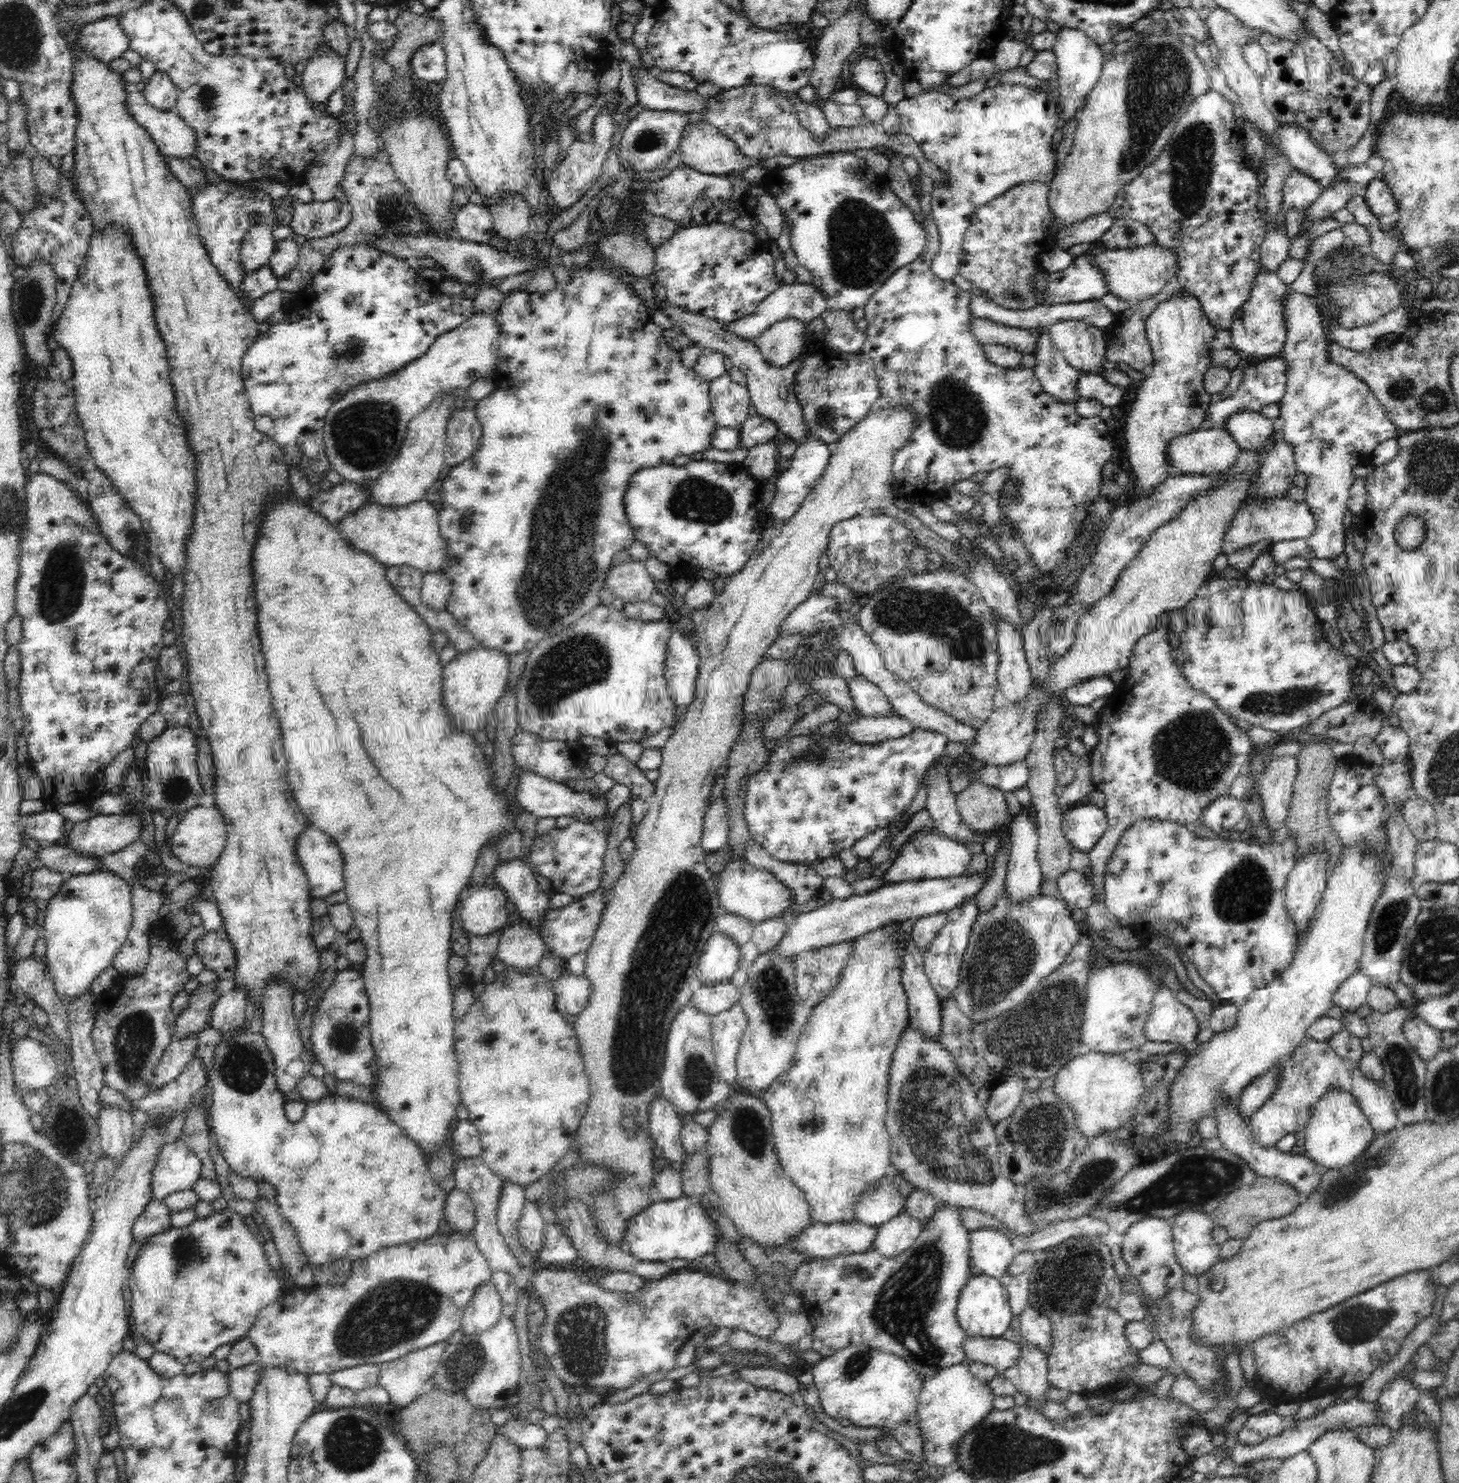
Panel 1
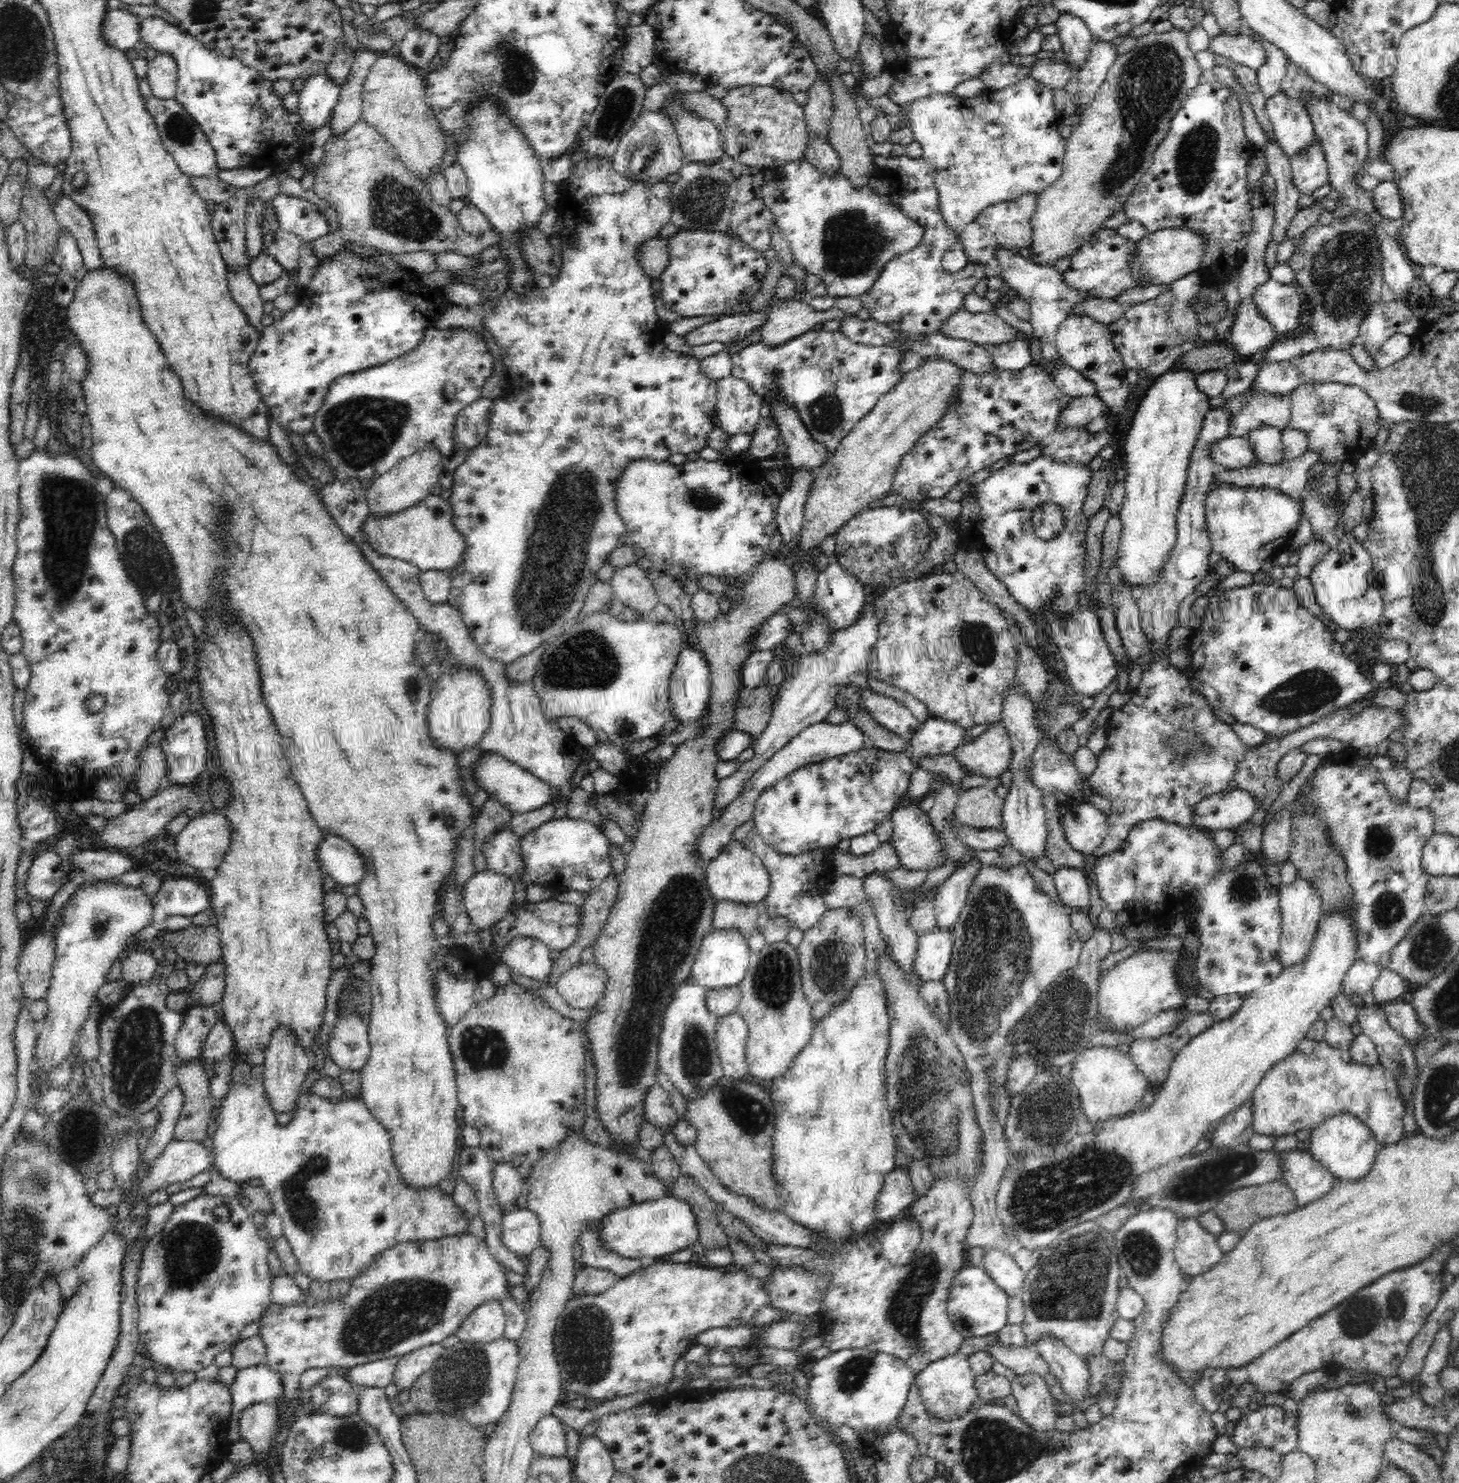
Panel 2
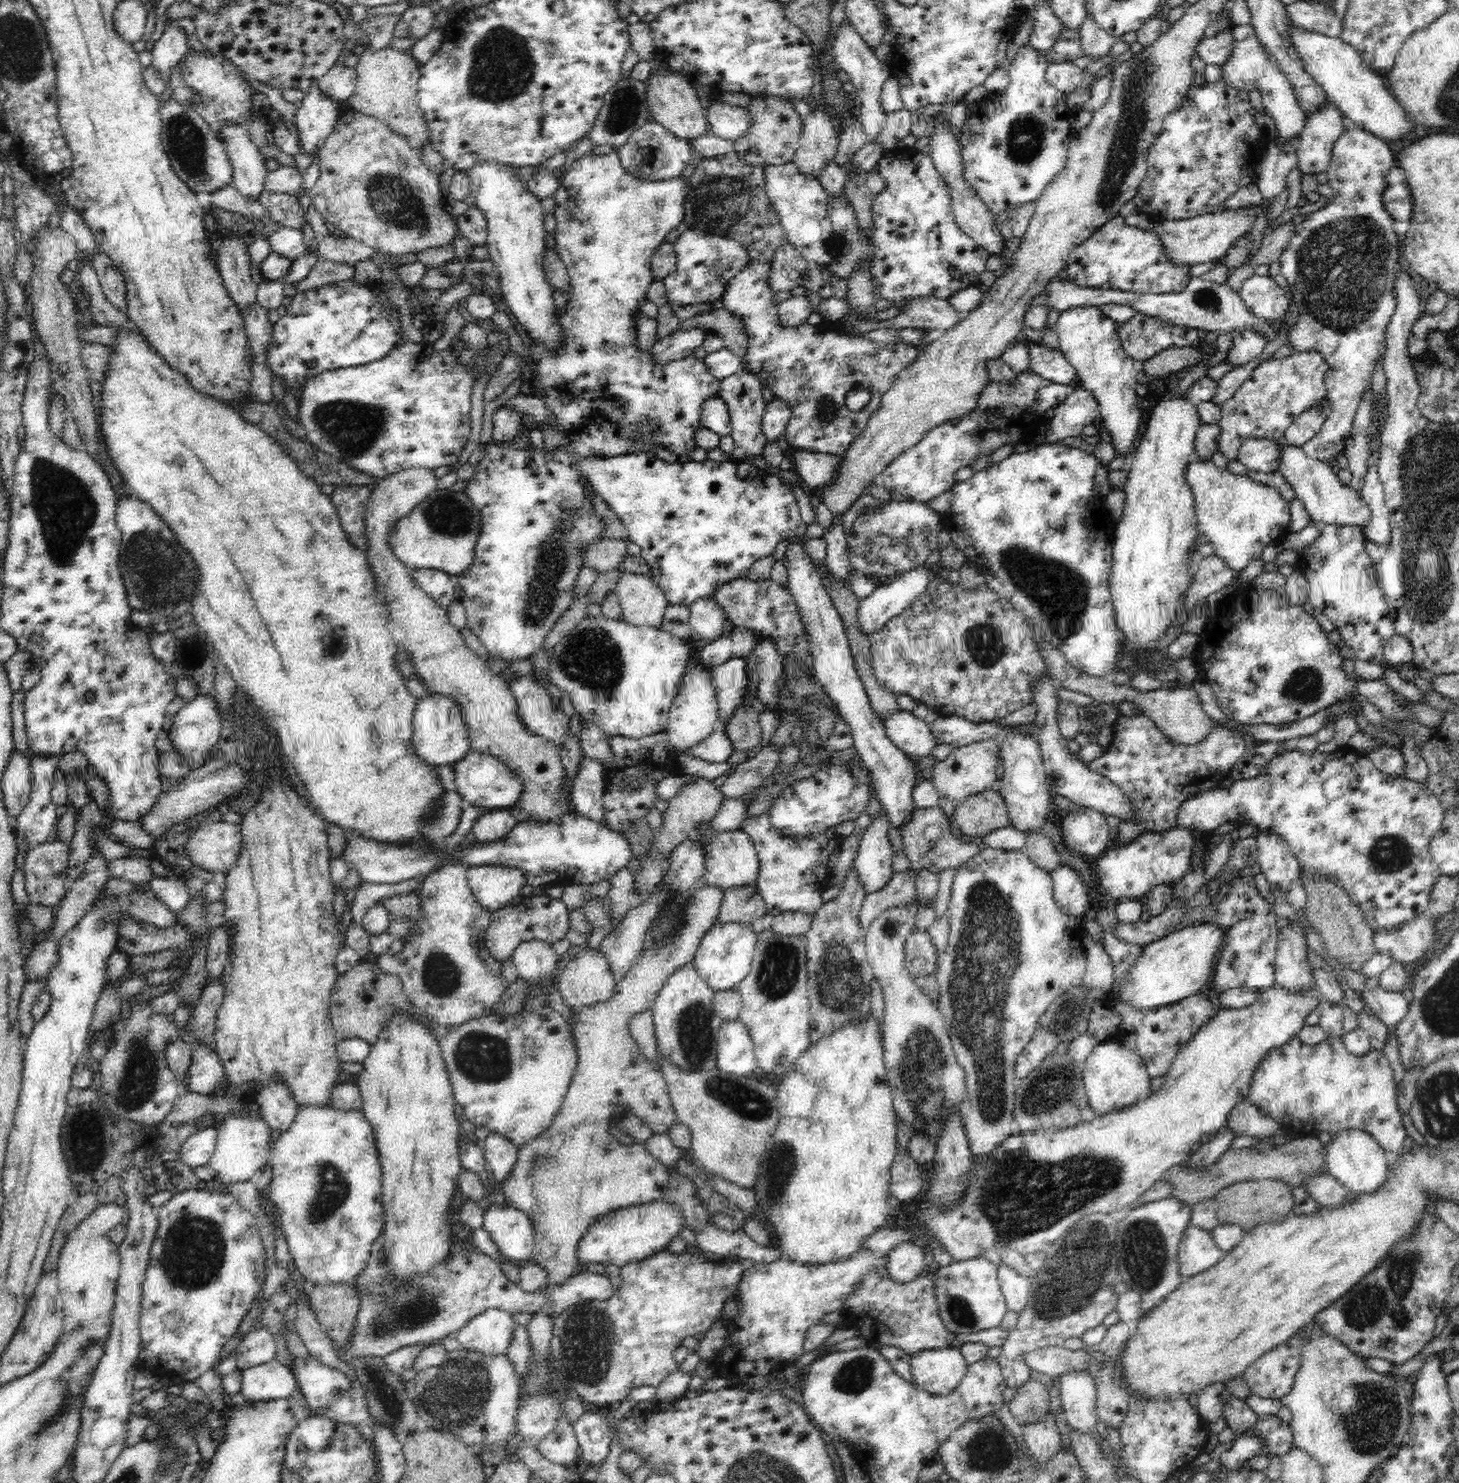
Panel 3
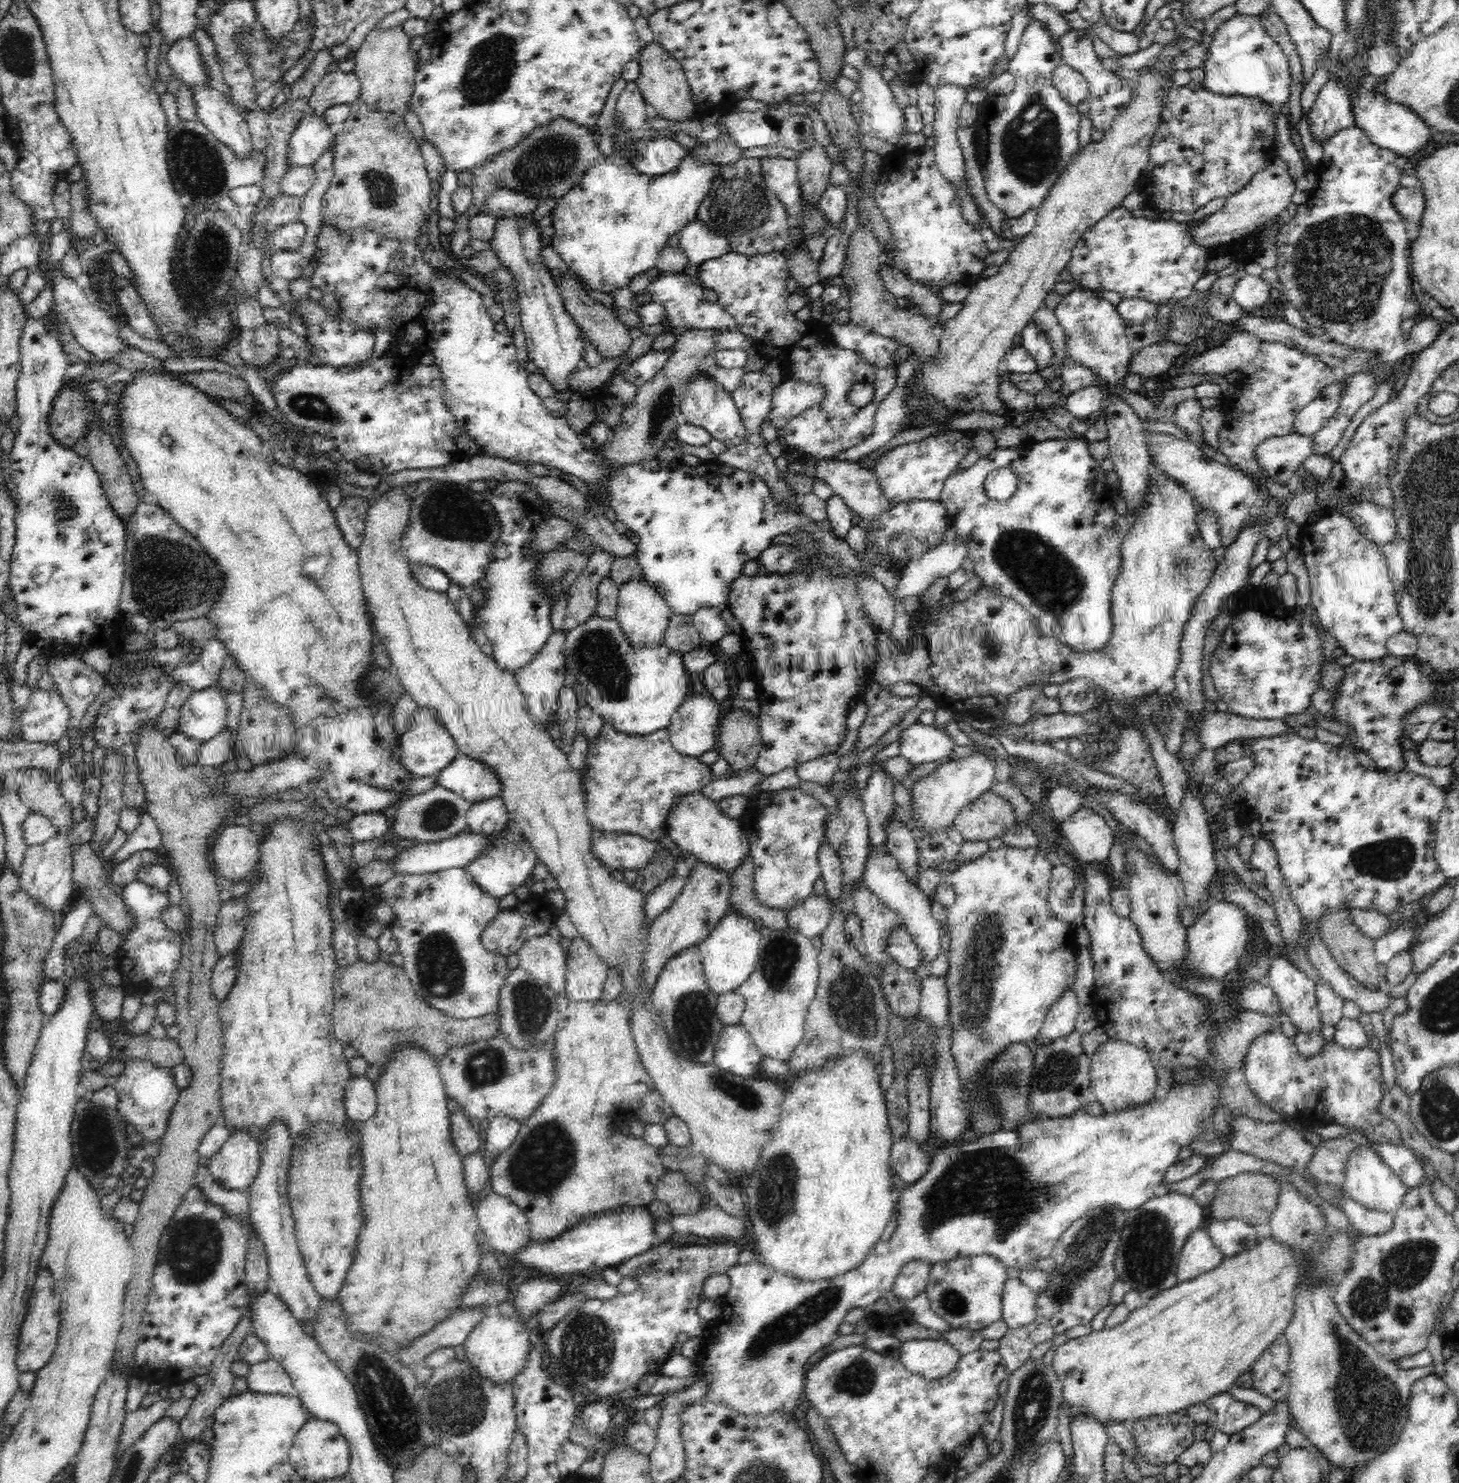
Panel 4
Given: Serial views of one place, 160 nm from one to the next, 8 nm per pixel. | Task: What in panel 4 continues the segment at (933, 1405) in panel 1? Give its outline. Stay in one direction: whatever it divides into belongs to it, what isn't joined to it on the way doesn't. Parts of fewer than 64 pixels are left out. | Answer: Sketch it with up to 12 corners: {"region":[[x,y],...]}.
{"region":[[906,1340],[902,1364],[928,1380],[946,1376],[961,1354],[944,1340]]}

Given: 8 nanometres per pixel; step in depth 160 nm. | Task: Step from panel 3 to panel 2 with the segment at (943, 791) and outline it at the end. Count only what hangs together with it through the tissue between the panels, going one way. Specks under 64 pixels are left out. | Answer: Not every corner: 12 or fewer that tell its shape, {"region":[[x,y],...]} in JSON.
{"region":[[1004,723],[960,745],[953,758],[969,774],[996,778],[1012,747]]}

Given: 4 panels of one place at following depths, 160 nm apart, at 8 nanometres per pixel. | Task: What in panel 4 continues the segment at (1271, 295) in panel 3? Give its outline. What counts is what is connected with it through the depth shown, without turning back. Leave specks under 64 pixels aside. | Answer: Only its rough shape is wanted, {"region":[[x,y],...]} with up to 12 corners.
{"region":[[1256,275],[1238,279],[1231,297],[1242,310],[1269,304],[1271,285]]}

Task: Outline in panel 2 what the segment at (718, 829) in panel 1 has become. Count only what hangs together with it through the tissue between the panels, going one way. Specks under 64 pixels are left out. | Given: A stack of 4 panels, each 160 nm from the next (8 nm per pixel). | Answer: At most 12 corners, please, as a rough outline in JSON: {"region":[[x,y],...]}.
{"region":[[874,603],[777,686],[754,756],[719,780],[714,817],[754,772],[866,676],[879,636]]}

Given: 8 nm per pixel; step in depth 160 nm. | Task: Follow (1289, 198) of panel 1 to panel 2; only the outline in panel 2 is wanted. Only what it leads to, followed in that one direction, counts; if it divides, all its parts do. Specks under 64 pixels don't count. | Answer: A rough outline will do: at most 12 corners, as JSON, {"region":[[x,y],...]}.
{"region":[[1314,140],[1289,158],[1300,194],[1329,183],[1323,147]]}

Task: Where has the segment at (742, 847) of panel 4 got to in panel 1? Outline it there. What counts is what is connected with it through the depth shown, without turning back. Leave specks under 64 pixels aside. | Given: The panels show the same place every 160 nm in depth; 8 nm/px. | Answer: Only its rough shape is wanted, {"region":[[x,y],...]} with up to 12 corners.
{"region":[[732,857],[717,878],[721,907],[756,923],[793,917],[772,873]]}

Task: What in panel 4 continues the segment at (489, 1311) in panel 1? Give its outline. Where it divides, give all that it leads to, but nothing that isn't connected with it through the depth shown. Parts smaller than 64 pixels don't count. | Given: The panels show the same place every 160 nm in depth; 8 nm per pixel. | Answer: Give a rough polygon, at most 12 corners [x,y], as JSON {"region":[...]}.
{"region":[[488,1313],[464,1342],[482,1378],[513,1384],[530,1354],[517,1318]]}

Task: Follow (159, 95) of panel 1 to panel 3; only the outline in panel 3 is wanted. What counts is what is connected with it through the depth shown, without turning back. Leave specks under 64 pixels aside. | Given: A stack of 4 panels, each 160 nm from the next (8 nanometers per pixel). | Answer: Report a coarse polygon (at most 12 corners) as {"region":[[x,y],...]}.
{"region":[[167,26],[153,45],[151,66],[168,81],[187,50],[186,31]]}

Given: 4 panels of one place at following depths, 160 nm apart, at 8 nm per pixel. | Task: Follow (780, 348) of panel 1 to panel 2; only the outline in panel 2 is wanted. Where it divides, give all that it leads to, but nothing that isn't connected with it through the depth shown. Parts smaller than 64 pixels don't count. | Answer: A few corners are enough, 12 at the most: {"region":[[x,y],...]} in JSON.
{"region":[[784,301],[769,314],[760,341],[776,348],[818,323],[850,314]]}

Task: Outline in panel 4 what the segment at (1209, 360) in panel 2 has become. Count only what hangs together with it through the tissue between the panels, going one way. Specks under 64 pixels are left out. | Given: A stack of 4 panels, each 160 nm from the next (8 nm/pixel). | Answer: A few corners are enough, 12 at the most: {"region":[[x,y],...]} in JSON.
{"region":[[1186,345],[1144,346],[1130,360],[1130,373],[1158,379]]}

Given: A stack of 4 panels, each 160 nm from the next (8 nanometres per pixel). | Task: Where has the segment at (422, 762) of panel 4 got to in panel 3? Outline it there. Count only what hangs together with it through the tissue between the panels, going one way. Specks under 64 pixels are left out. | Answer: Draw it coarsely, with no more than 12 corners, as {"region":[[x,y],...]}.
{"region":[[427,694],[414,709],[411,748],[446,766],[471,750],[458,702]]}

